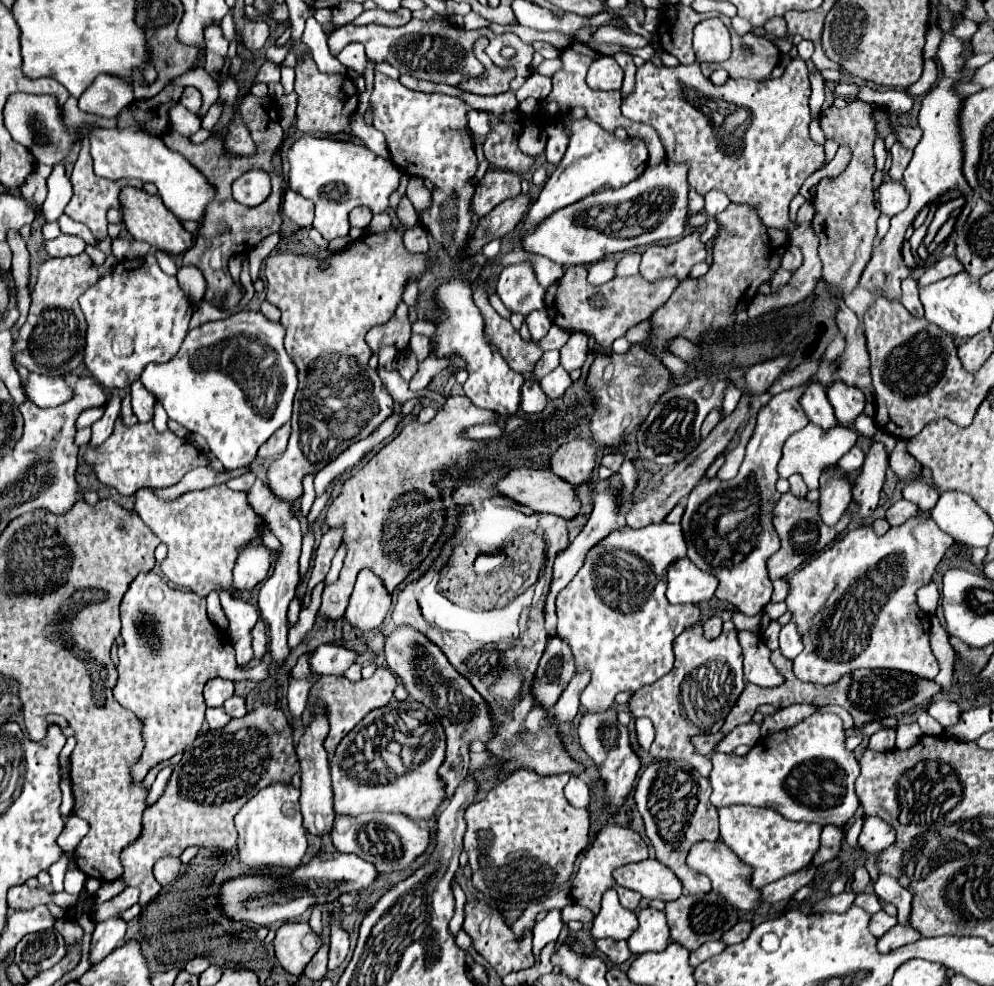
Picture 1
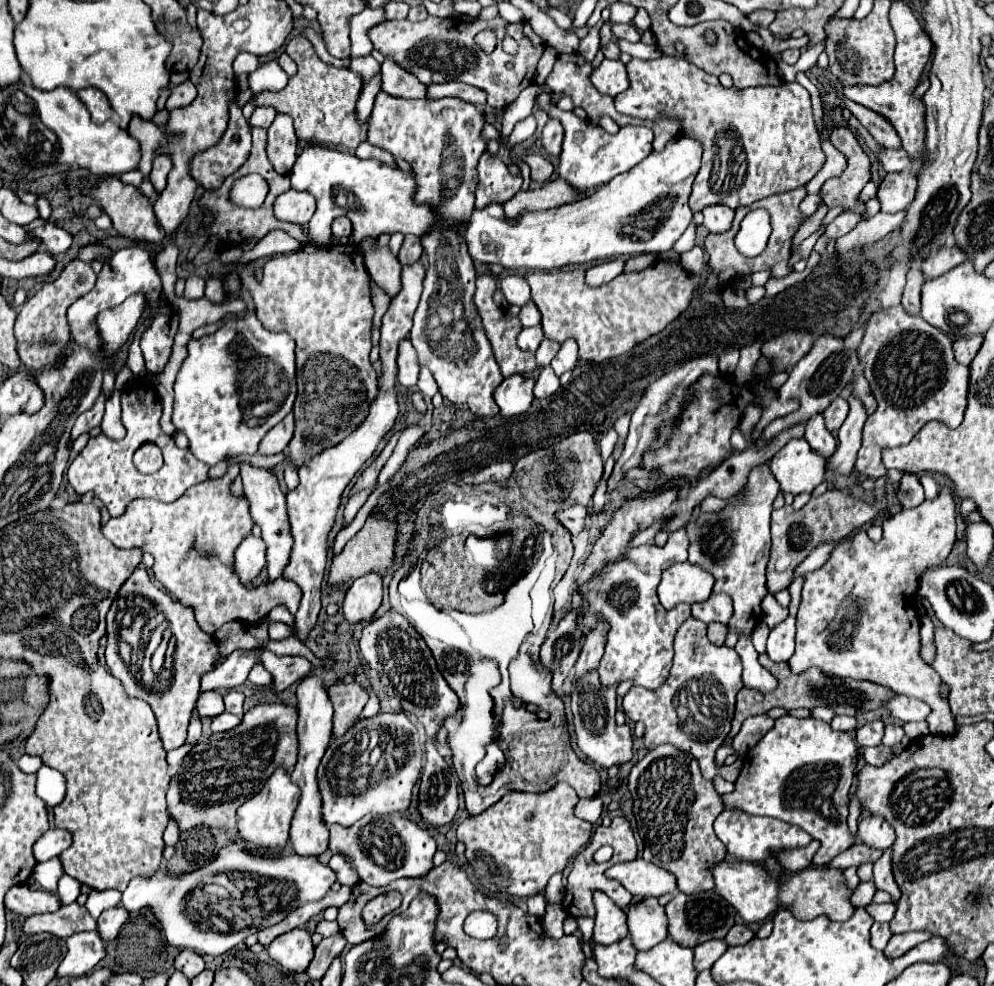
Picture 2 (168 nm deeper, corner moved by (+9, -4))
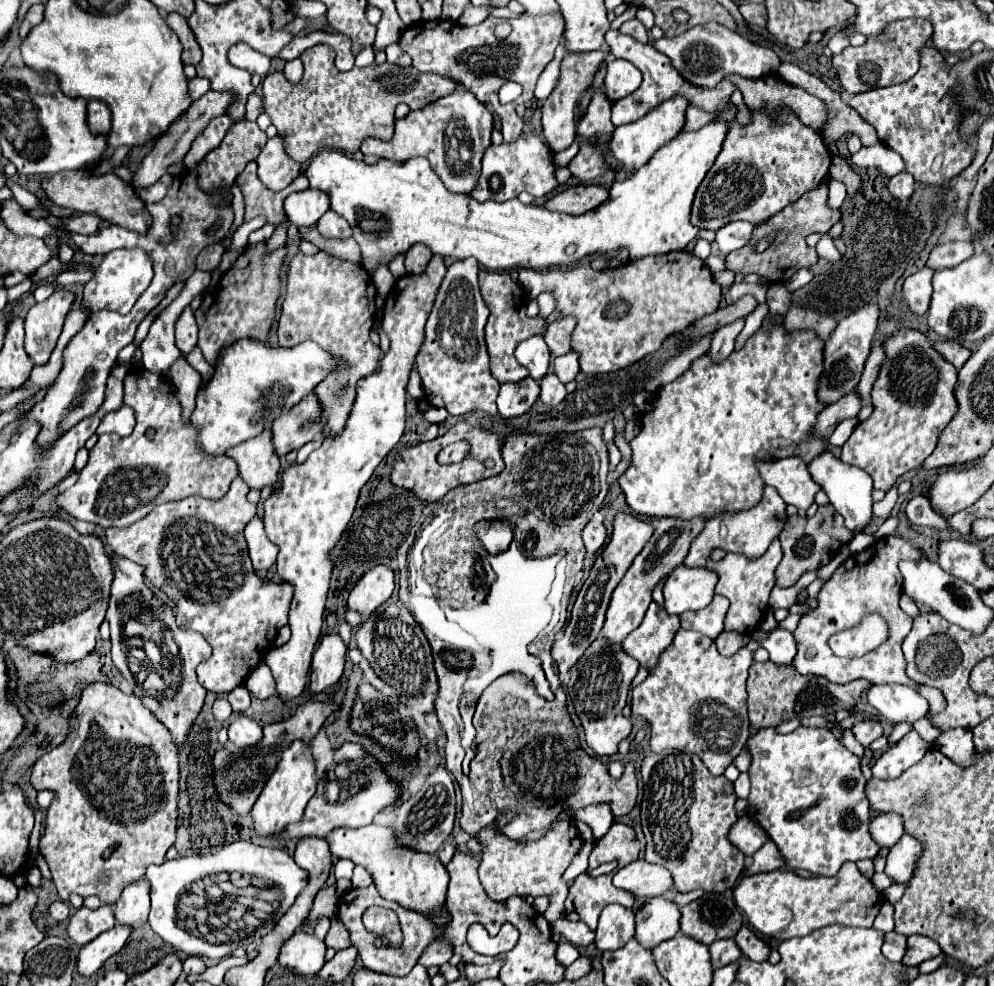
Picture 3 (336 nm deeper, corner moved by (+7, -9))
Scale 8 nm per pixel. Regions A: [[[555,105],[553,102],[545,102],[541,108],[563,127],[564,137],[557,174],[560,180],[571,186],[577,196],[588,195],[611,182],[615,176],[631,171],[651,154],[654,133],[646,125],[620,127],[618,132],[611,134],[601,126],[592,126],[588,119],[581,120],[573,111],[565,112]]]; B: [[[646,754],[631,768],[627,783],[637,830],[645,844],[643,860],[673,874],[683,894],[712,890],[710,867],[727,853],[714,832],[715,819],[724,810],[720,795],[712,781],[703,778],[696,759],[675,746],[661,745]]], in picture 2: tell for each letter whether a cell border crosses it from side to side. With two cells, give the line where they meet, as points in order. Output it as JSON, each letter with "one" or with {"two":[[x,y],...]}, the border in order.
{"A":"one","B":"one"}

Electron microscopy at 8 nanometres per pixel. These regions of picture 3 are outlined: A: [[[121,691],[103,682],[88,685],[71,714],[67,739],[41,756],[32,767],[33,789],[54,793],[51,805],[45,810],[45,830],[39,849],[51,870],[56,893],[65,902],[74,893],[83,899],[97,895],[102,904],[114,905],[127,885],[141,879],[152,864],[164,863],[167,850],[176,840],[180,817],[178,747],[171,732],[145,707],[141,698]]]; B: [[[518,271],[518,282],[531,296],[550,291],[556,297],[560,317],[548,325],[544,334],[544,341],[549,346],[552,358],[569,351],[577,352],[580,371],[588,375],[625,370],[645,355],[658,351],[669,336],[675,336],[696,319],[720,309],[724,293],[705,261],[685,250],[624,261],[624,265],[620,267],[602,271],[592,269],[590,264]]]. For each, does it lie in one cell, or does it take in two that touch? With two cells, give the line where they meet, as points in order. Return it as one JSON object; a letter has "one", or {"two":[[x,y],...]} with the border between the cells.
{"A":"one","B":{"two":[[560,316],[571,314],[576,319],[576,324],[569,340],[571,350]]}}

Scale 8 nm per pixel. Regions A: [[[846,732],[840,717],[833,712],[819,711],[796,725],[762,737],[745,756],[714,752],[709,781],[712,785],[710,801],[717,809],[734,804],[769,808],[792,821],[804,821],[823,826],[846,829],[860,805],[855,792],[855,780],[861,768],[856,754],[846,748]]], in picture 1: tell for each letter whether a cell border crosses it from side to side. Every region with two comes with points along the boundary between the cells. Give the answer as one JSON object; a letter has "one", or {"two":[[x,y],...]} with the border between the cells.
{"A":"one"}

